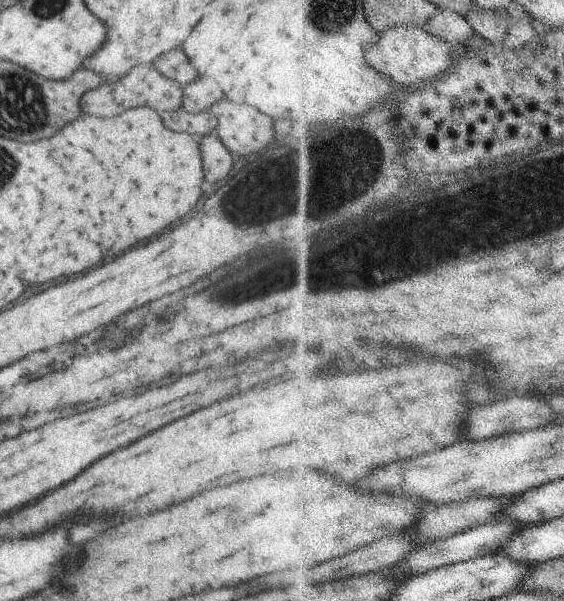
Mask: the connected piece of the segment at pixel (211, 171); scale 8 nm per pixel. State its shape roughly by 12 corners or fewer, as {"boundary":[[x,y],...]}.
{"boundary":[[217,137],[201,141],[205,179],[225,179],[233,155]]}

